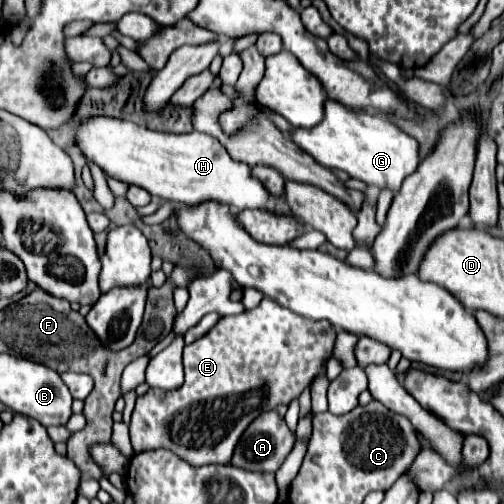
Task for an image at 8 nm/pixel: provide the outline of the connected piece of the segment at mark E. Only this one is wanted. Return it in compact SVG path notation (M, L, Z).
M264 297L252 311L222 317L204 337L184 347L186 381L182 387L174 391L148 389L146 395L136 399L130 423L130 441L134 453L168 449L190 465L230 463L238 439L256 417L276 409L278 405L290 405L300 397L304 387L318 375L324 359L332 355L334 337L336 331L332 331L328 321L306 319L278 305L270 297Z

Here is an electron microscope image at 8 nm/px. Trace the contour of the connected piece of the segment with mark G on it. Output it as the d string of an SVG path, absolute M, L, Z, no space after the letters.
M328 101L324 105L324 121L312 129L292 129L290 139L324 167L342 169L352 179L364 181L368 187L390 189L392 193L400 191L404 177L412 175L420 165L418 141L384 117L348 113L338 101Z

